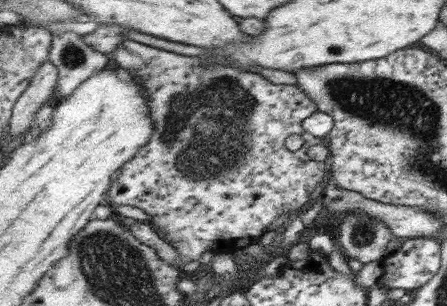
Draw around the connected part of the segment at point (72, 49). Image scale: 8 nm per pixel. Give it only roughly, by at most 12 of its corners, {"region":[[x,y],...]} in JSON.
{"region":[[74,29],[53,38],[50,60],[59,69],[64,100],[108,65]]}

